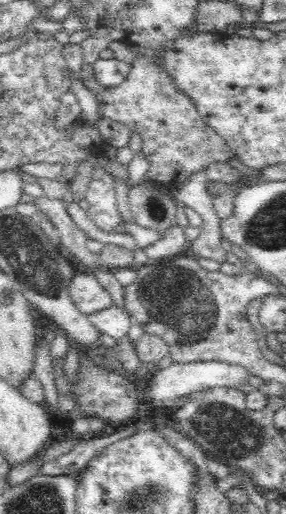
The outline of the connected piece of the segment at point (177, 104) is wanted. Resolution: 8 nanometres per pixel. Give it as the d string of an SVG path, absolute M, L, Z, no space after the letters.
M136 52L128 76L115 87L110 87L95 94L97 103L97 114L102 118L108 118L126 126L130 132L136 132L142 140L141 154L148 162L146 178L158 185L169 194L179 188L185 187L190 177L197 172L208 168L209 164L215 162L228 163L237 154L230 150L224 139L220 137L200 116L198 108L192 97L176 86L172 75L160 64L156 63L146 52Z

